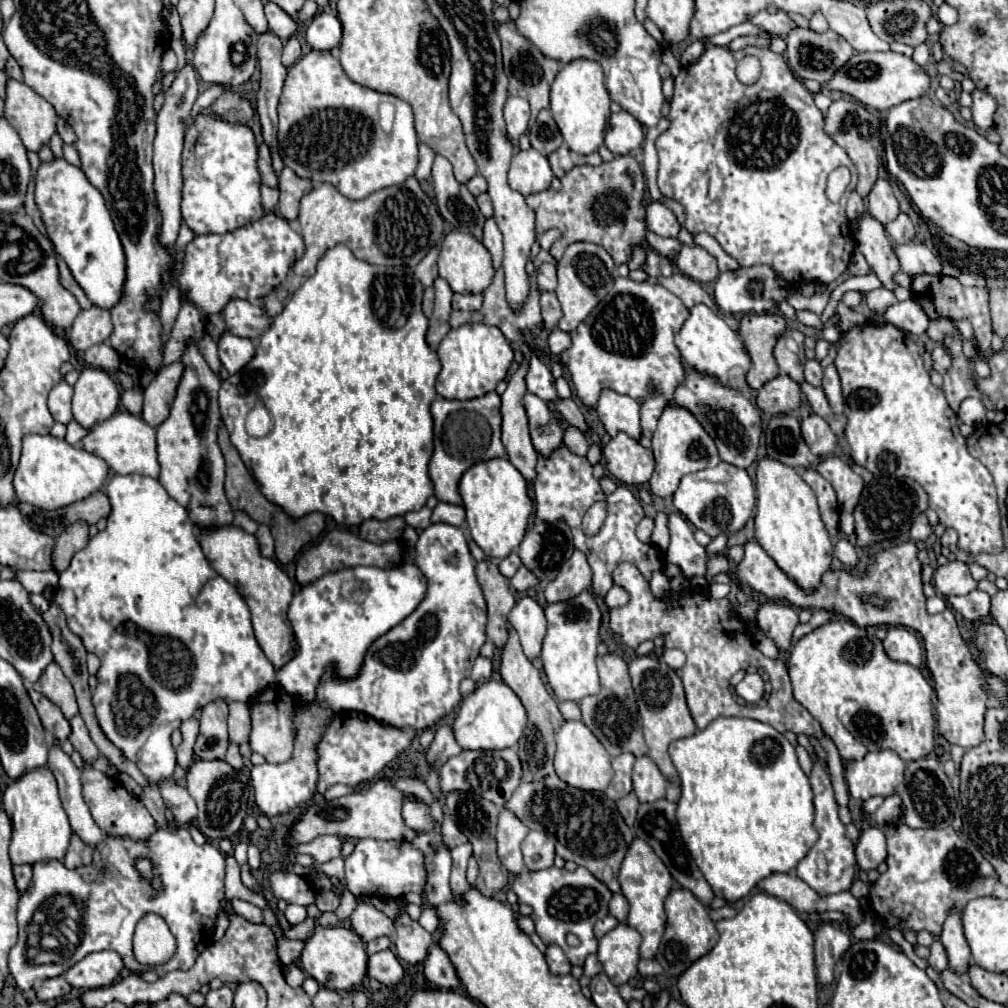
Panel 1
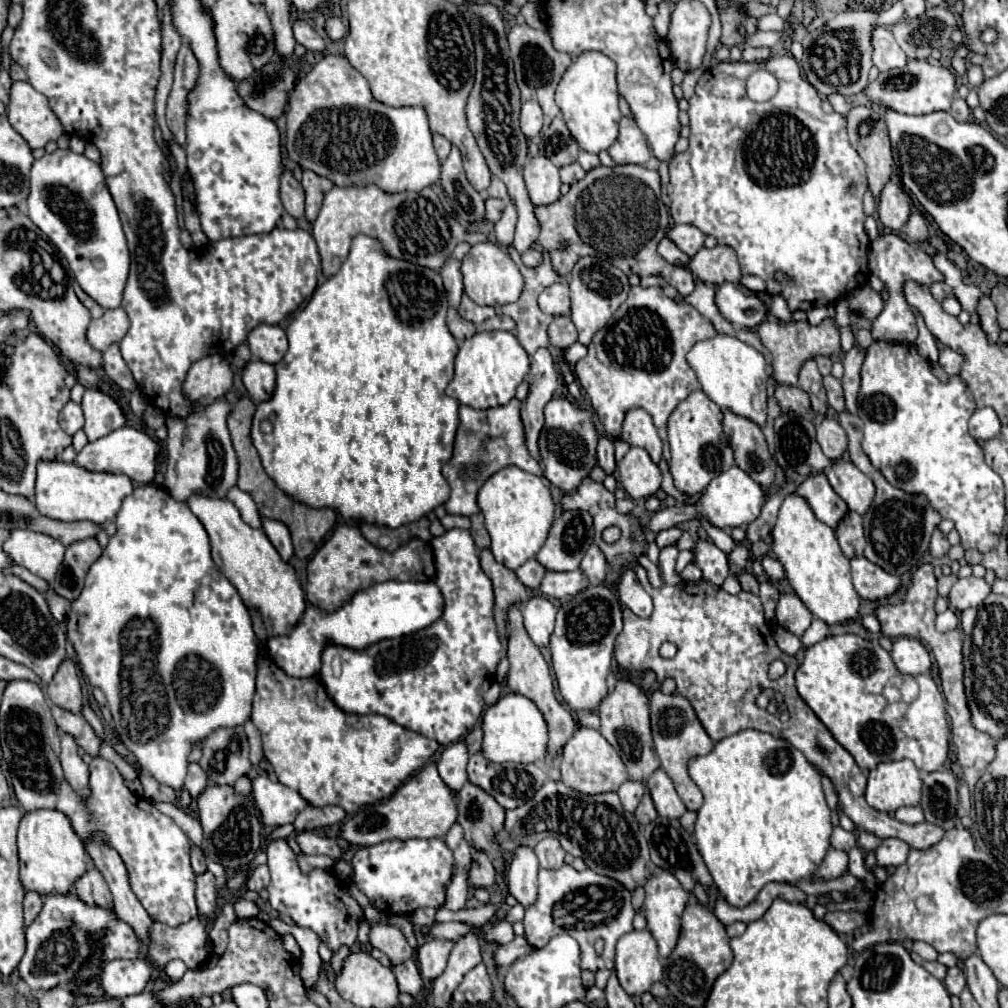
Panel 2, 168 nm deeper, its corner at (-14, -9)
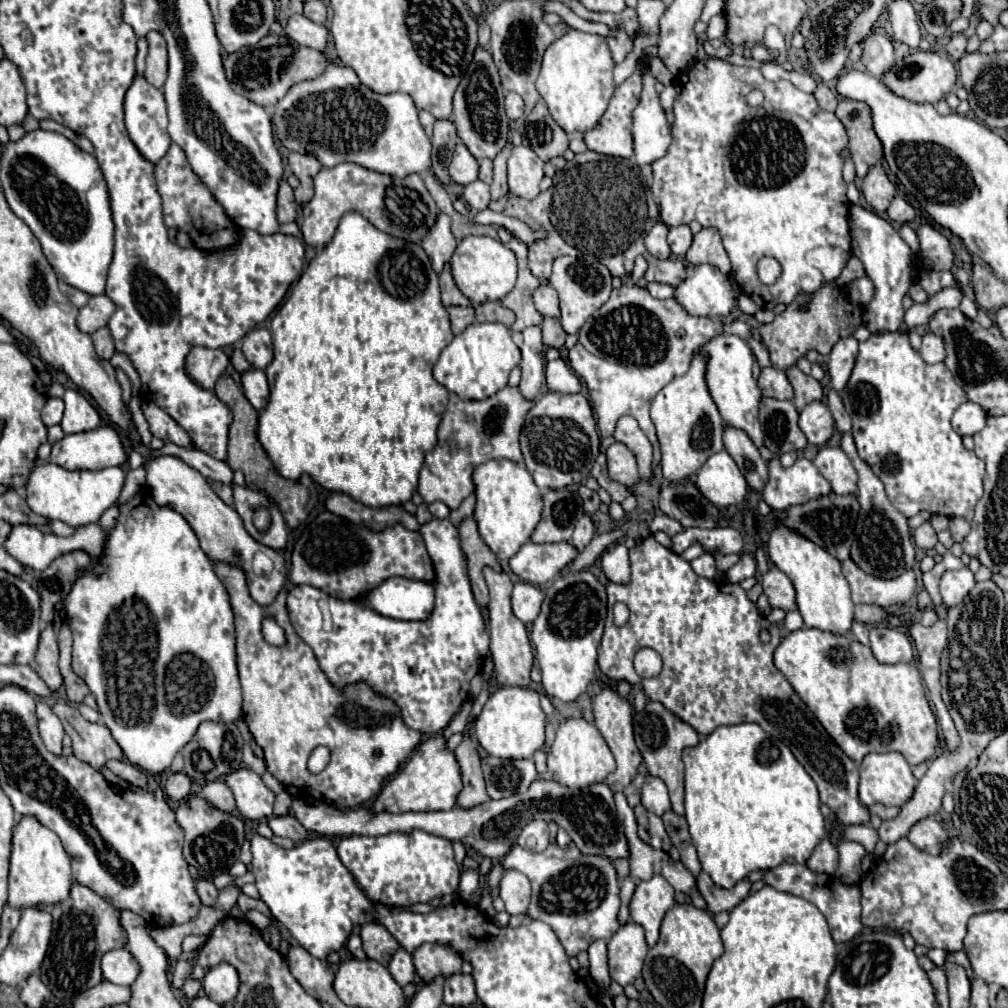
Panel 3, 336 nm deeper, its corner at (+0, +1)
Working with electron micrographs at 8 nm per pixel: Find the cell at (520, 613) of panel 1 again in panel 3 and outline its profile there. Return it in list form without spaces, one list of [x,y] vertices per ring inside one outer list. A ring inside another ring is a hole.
[[[516,582],[512,592],[512,612],[520,622],[530,624],[540,614],[542,600],[544,600],[544,594],[538,586],[528,582]]]

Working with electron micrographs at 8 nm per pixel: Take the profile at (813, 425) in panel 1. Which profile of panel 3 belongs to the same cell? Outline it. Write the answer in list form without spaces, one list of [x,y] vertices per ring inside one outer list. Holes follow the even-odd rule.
[[[824,402],[808,404],[808,408],[800,412],[800,428],[810,444],[826,444],[834,432],[834,418],[828,412],[828,406]]]

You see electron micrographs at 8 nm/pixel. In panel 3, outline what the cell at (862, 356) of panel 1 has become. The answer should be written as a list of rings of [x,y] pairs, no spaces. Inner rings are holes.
[[[904,330],[888,334],[872,334],[860,342],[854,372],[840,392],[844,408],[852,418],[852,436],[858,448],[858,456],[876,472],[884,482],[888,498],[904,516],[916,516],[920,510],[932,514],[944,514],[948,518],[966,518],[972,522],[974,508],[982,496],[984,462],[964,448],[960,434],[952,428],[952,412],[966,402],[966,392],[956,384],[952,372],[944,362],[926,364],[916,350],[912,350],[908,334]]]

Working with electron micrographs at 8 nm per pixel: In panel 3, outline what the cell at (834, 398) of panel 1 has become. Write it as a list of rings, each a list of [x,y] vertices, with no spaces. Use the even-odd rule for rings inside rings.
[[[852,336],[842,338],[834,344],[828,356],[828,374],[830,374],[832,388],[836,388],[836,392],[840,392],[846,386],[854,368],[856,352],[858,352],[858,340]]]

